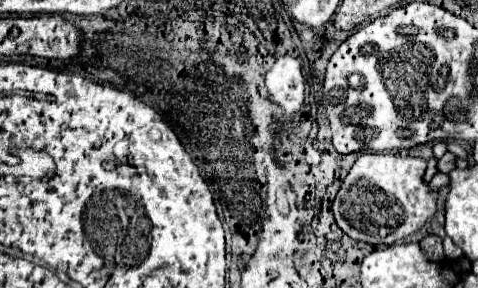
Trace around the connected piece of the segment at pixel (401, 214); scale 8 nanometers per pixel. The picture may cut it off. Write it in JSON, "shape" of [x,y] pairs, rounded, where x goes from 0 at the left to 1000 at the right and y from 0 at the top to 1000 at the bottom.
{"shape":[[[753,531],[695,698],[695,740],[703,753],[707,788],[728,823],[774,851],[820,851],[824,837],[862,816],[912,733],[912,663],[900,663],[895,635],[887,635],[883,622],[887,594],[891,594],[891,559],[879,545],[858,545],[837,531]]]}

